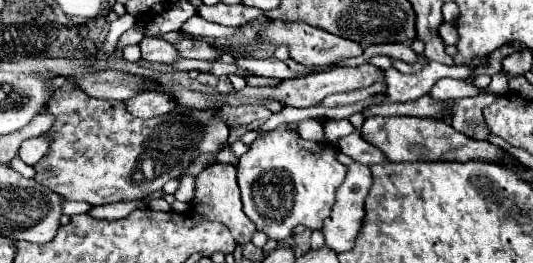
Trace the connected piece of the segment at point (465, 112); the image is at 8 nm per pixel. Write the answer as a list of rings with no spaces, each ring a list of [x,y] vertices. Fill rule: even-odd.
[[[477,94],[473,98],[455,100],[455,112],[451,118],[451,126],[457,132],[461,132],[473,140],[487,140],[491,130],[485,124],[483,116],[479,116],[479,114],[481,114],[483,106],[489,106],[495,98],[497,98],[497,94]]]

